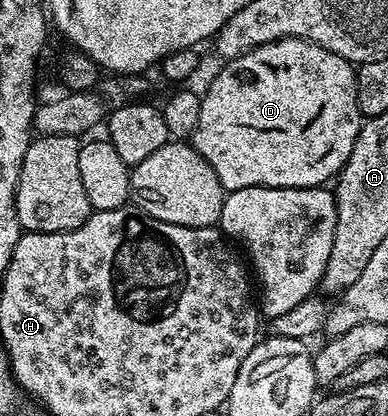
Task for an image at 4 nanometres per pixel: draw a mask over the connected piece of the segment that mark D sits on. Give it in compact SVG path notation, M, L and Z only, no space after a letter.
M286 36L283 40L273 40L267 44L256 46L234 60L225 61L223 68L214 76L214 81L201 93L200 118L196 122L196 130L189 136L189 143L194 145L204 162L216 170L216 178L220 178L220 186L226 192L235 192L245 188L321 188L333 181L342 168L350 161L352 146L356 142L356 134L363 126L364 117L358 111L356 98L355 65L340 58L340 54L332 54L332 50L324 50L324 46L312 43L311 40L297 40L295 36Z

